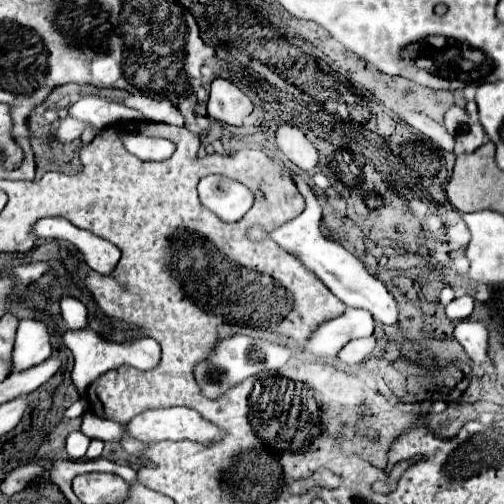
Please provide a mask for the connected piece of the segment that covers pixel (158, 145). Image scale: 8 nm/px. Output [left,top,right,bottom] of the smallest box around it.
[121,134,175,160]

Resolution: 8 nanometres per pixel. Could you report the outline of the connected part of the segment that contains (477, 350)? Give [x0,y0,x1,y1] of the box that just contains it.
[455,320,487,364]

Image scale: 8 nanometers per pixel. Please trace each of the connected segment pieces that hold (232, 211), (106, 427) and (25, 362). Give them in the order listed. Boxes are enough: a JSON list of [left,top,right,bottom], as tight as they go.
[[199,174,255,222],[81,412,123,442],[11,320,51,372]]

